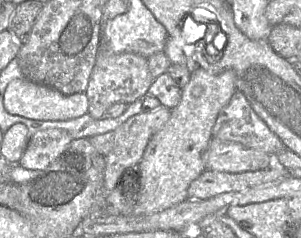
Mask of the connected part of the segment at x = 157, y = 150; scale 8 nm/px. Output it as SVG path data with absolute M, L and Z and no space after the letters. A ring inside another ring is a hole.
M202 68L191 73L179 104L166 124L150 139L140 165L140 192L130 216L150 215L188 198L188 187L206 169L205 153L220 111L237 91L233 70L210 74Z

